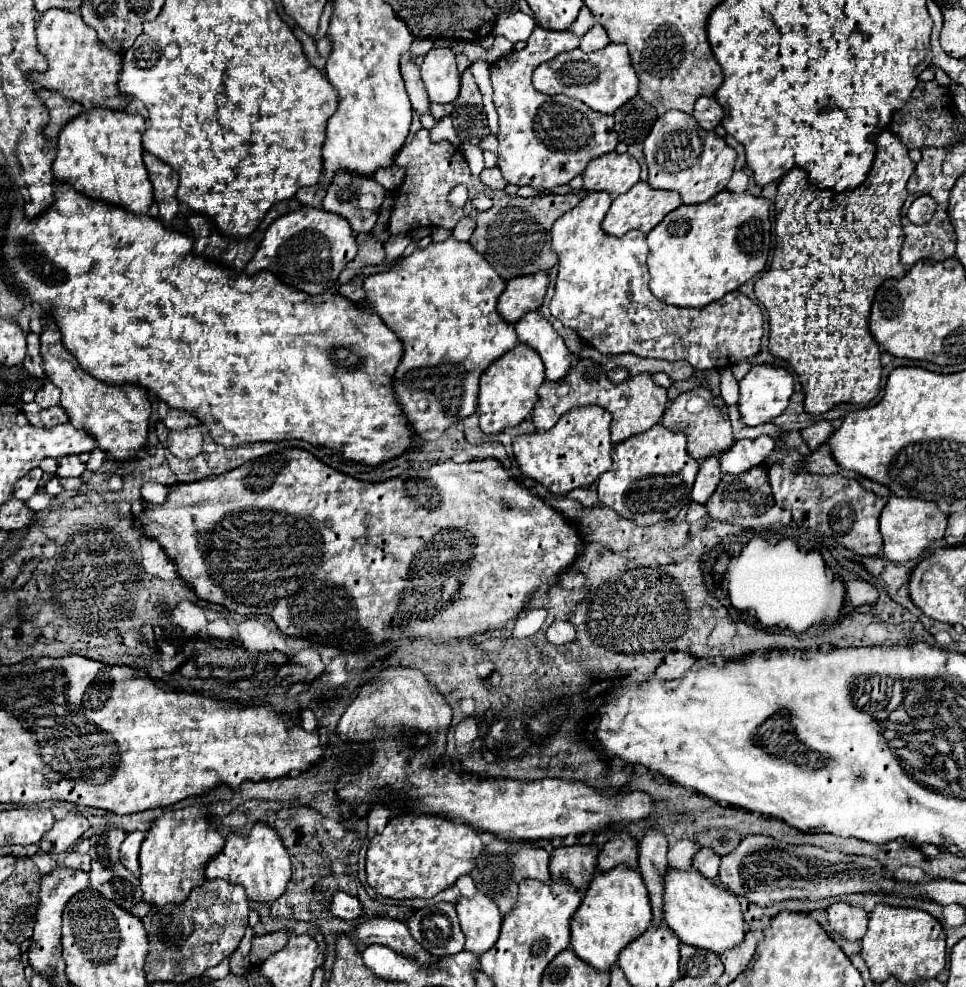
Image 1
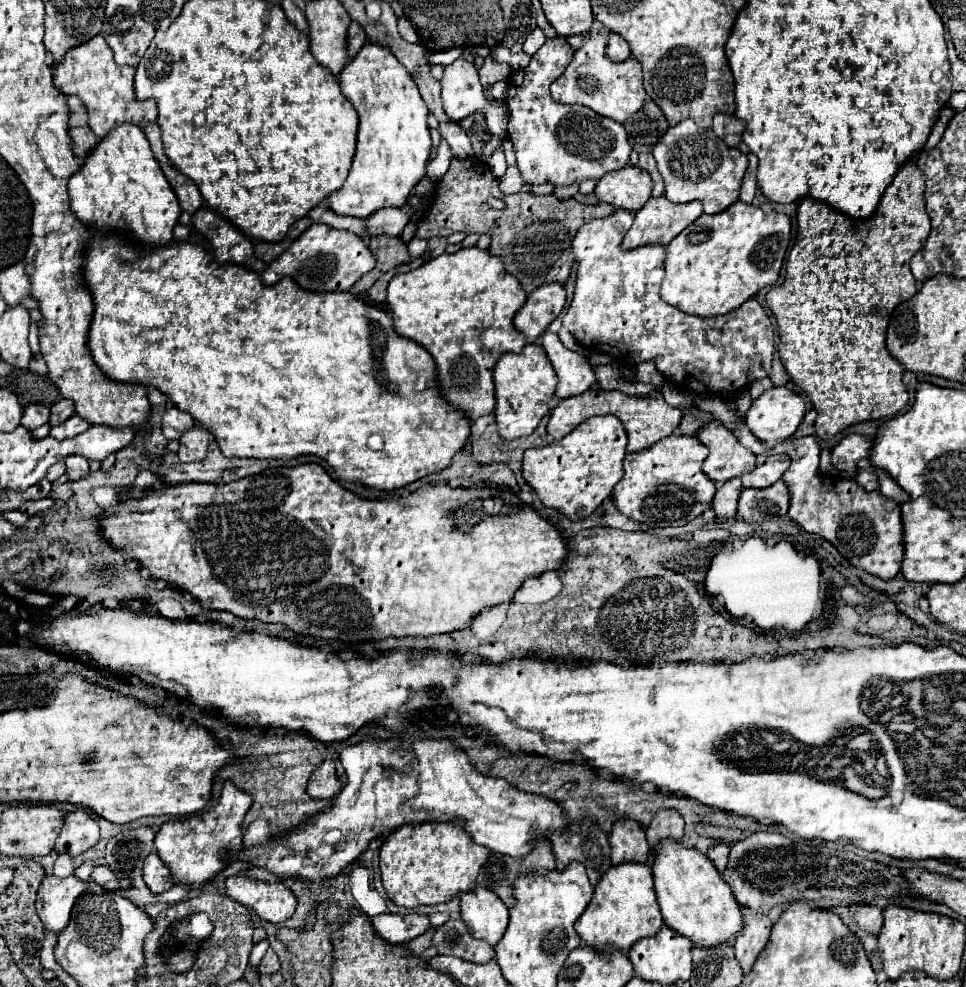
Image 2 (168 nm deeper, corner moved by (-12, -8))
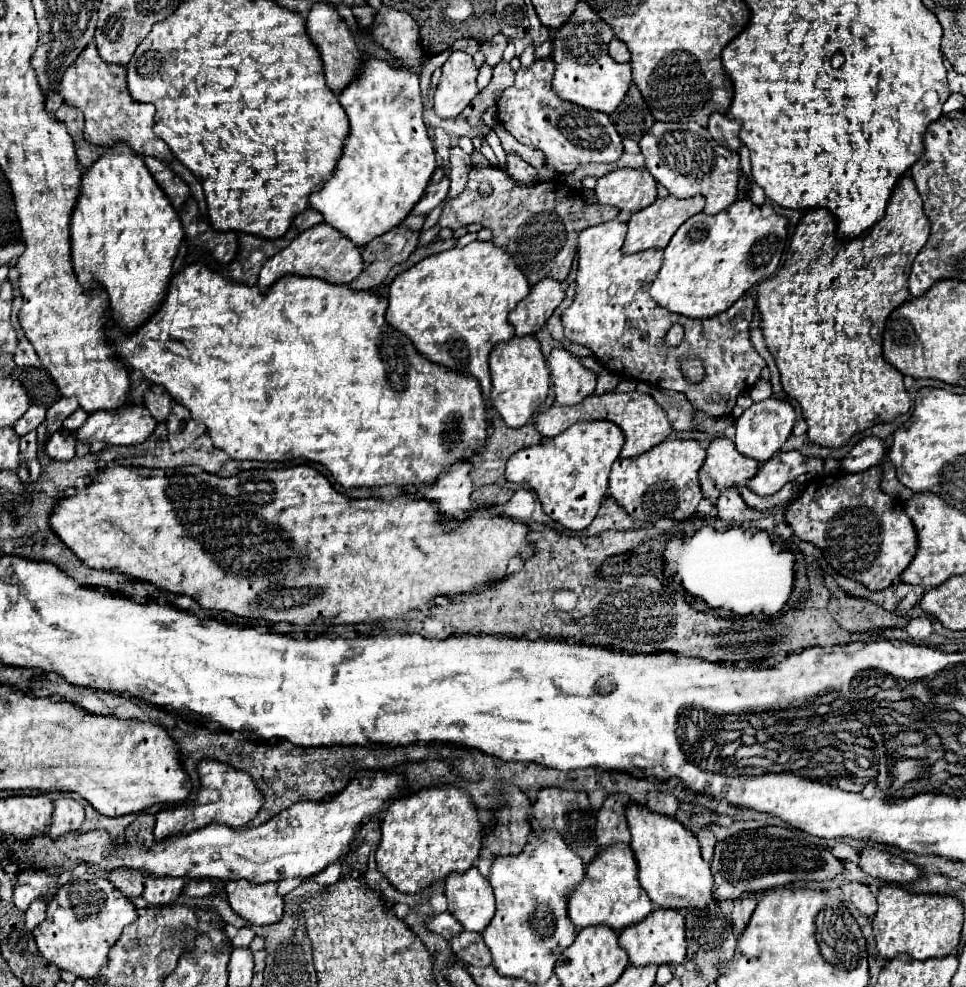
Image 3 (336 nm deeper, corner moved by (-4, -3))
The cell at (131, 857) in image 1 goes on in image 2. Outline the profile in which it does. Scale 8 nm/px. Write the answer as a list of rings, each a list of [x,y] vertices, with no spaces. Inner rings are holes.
[[[151,853],[151,857],[147,857],[147,861],[143,861],[143,881],[147,883],[147,887],[153,893],[161,893],[161,891],[167,891],[173,887],[169,869],[155,853]]]

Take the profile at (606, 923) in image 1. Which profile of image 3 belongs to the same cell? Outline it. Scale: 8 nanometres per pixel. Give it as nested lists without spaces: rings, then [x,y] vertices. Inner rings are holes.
[[[615,844],[615,848],[603,848],[599,856],[591,864],[587,864],[583,882],[567,894],[567,900],[569,918],[579,930],[593,924],[605,924],[615,932],[621,932],[625,926],[643,920],[653,910],[647,892],[637,880],[637,864],[629,844]]]

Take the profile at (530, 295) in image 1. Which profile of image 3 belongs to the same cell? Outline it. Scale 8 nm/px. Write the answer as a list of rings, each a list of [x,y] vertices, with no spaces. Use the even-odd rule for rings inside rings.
[[[553,278],[535,284],[527,298],[523,298],[517,308],[509,314],[509,324],[515,328],[517,336],[527,336],[539,332],[555,308],[563,302],[565,292],[561,284]]]

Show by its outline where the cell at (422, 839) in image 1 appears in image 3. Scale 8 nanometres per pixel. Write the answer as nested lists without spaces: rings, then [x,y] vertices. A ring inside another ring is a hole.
[[[455,786],[423,788],[407,798],[395,800],[385,810],[381,832],[383,838],[375,854],[377,868],[389,878],[389,882],[397,890],[407,894],[415,894],[435,880],[445,880],[451,872],[467,872],[475,864],[483,844],[483,824],[477,818],[477,808],[473,804],[473,798]]]

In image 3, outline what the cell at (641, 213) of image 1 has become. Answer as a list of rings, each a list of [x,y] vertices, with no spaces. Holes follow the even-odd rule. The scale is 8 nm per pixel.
[[[667,196],[667,198],[657,198],[651,206],[635,212],[629,220],[629,232],[623,244],[623,252],[625,254],[635,254],[647,248],[665,248],[671,240],[671,236],[677,232],[677,228],[691,216],[703,212],[705,208],[705,200],[703,196],[695,196],[695,198],[687,198],[687,200],[679,200],[675,196]]]

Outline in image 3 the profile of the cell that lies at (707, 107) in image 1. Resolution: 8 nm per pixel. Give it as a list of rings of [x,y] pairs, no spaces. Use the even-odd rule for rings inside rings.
[[[713,114],[709,118],[709,126],[707,130],[711,132],[711,136],[727,150],[735,150],[739,152],[743,142],[739,140],[739,130],[741,130],[741,124],[737,120],[731,120],[727,118],[725,114]]]

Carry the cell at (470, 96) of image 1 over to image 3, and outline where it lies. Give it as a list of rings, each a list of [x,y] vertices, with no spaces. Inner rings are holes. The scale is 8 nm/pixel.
[[[497,34],[491,40],[487,40],[485,44],[481,44],[481,52],[485,54],[485,62],[489,66],[495,66],[495,64],[499,64],[503,60],[503,50],[505,50],[507,42],[509,40],[503,34]]]

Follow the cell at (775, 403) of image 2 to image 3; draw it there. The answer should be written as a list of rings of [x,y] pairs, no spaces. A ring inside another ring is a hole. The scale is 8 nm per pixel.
[[[767,398],[763,402],[753,404],[743,412],[743,416],[735,422],[737,434],[735,434],[735,446],[743,456],[749,456],[757,462],[767,462],[775,452],[781,450],[785,440],[791,436],[795,424],[795,410],[791,404],[777,400],[777,398]]]

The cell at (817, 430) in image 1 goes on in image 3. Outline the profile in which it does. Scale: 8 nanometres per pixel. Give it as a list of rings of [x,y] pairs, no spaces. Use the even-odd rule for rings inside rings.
[[[875,436],[861,440],[843,460],[841,468],[847,472],[863,472],[871,466],[879,466],[885,460],[887,454],[887,444]]]

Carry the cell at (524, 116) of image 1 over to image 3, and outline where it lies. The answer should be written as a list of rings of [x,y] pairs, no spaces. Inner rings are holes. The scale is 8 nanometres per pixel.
[[[551,58],[535,60],[531,68],[519,68],[515,84],[507,88],[497,102],[499,122],[521,144],[543,150],[547,156],[545,168],[555,170],[559,174],[569,174],[581,164],[589,162],[617,162],[623,154],[623,144],[609,116],[561,100],[551,88],[553,70],[555,66],[551,64]]]

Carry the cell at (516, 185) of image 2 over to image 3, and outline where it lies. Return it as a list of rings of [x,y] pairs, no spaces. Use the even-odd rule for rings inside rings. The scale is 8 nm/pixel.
[[[509,154],[507,156],[507,166],[509,166],[509,170],[507,170],[507,174],[511,176],[511,178],[515,178],[515,180],[519,180],[519,182],[523,182],[523,184],[531,184],[531,182],[537,182],[537,170],[531,166],[531,164],[527,164],[519,154]]]

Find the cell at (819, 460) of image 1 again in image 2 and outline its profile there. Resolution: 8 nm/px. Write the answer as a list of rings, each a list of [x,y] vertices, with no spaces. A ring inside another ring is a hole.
[[[857,469],[853,479],[855,479],[857,485],[861,485],[861,487],[867,489],[867,491],[877,491],[877,489],[879,489],[877,475],[875,475],[873,471],[869,471],[869,469]]]

